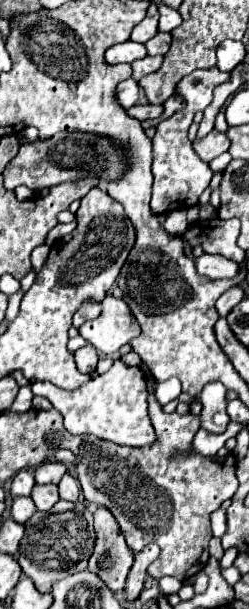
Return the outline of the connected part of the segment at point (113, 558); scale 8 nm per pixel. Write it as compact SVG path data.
M97 506L93 512L93 526L97 538L87 570L97 574L113 592L119 592L125 588L125 578L133 564L133 552L125 544L117 520L107 508Z

